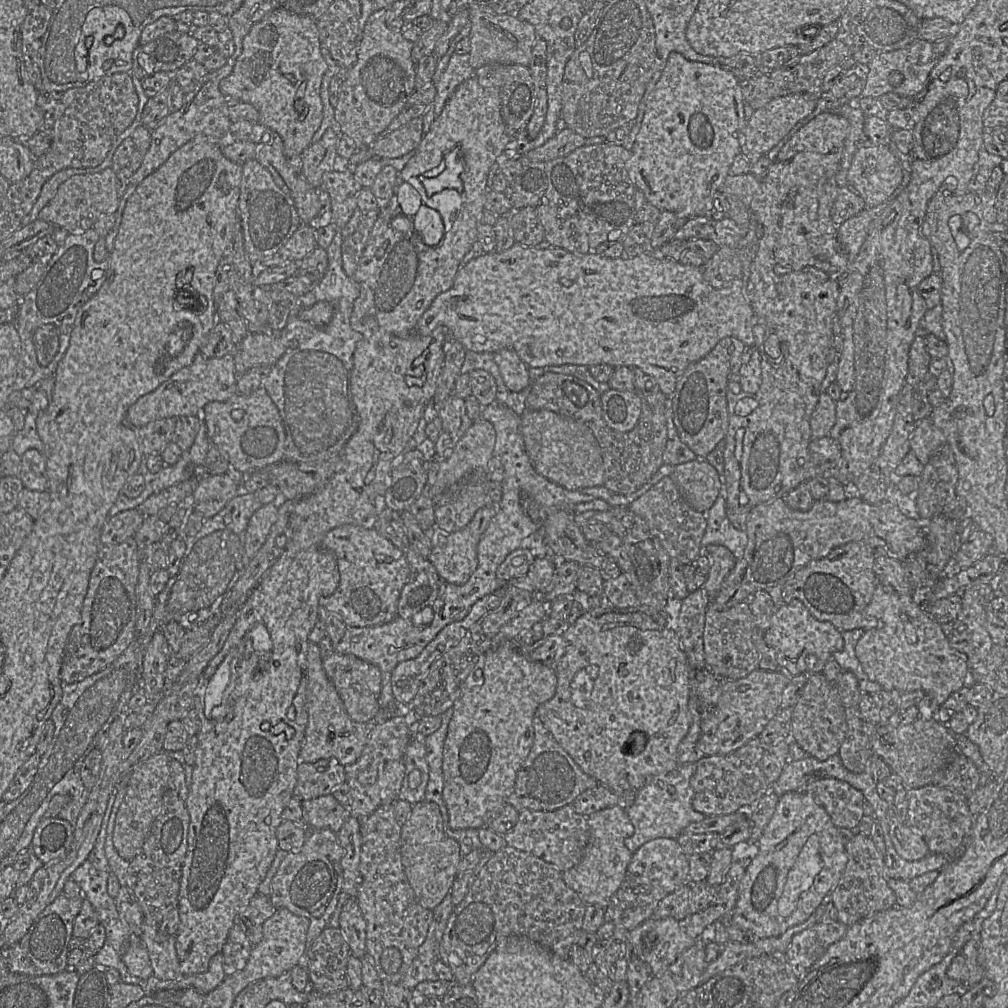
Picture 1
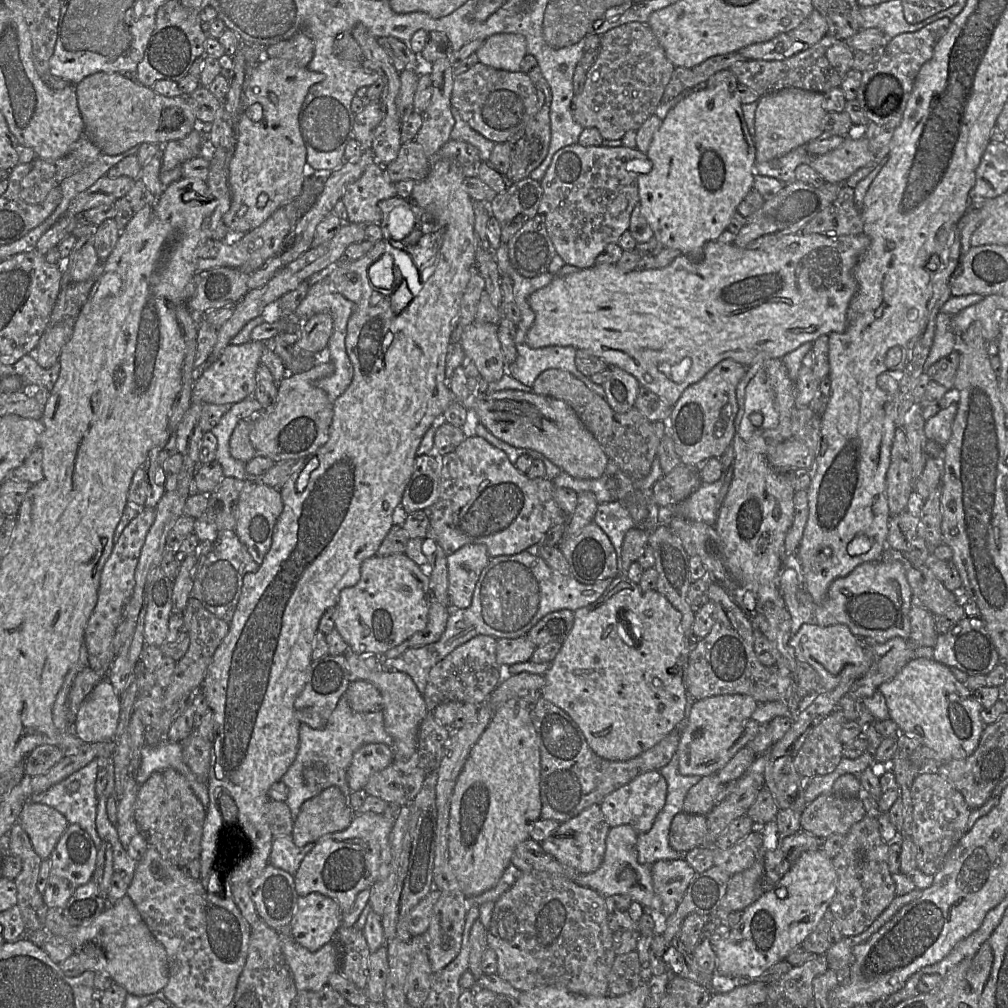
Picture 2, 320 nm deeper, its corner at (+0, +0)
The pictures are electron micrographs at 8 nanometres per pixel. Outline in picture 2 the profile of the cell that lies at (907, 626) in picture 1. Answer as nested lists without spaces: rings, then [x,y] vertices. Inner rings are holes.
[[[913,658],[895,677],[882,683],[878,692],[883,695],[890,719],[897,724],[900,733],[917,738],[921,745],[935,752],[941,763],[965,759],[977,748],[985,727],[980,717],[983,707],[976,701],[973,693],[955,678],[951,668],[933,659]]]

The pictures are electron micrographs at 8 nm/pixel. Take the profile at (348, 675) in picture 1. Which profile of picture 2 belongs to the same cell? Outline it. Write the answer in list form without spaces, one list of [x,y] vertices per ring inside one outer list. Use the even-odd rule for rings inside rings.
[[[324,655],[313,660],[309,667],[307,682],[294,701],[296,718],[301,724],[319,729],[325,726],[339,699],[350,683],[350,673],[344,655]]]

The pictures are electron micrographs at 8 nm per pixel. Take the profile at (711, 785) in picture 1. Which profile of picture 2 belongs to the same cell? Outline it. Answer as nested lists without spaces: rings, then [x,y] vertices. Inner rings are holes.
[[[717,774],[703,776],[687,792],[684,799],[683,811],[707,816],[717,805],[716,797],[723,785]]]

